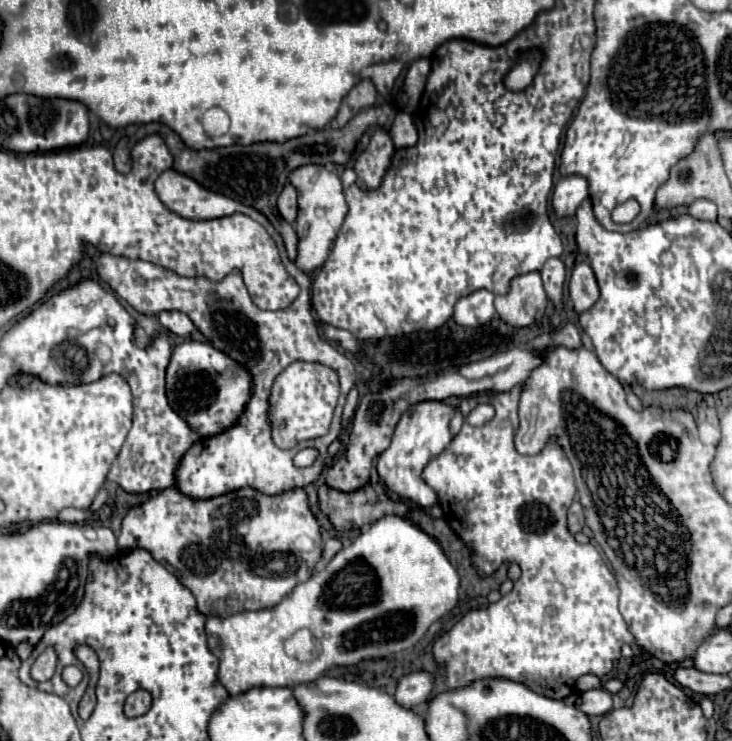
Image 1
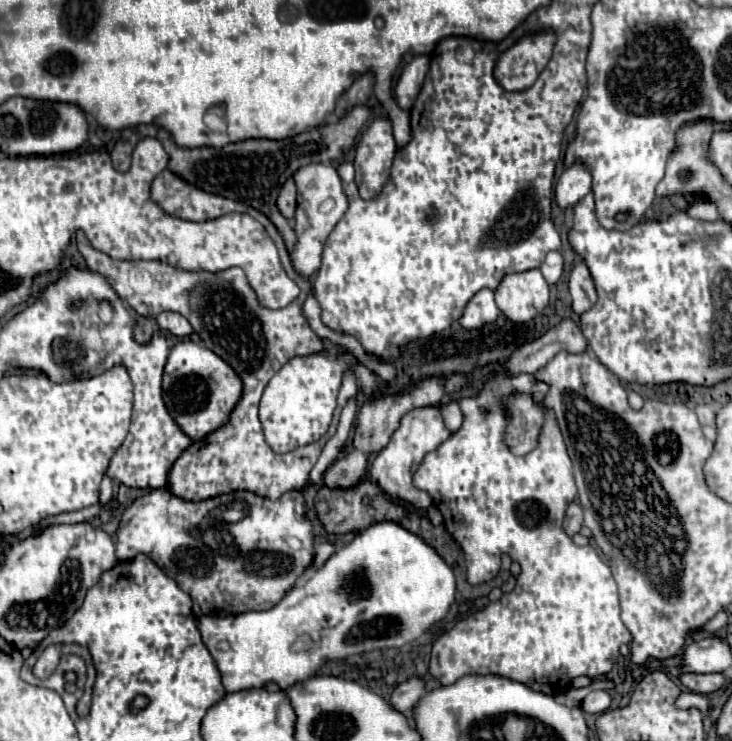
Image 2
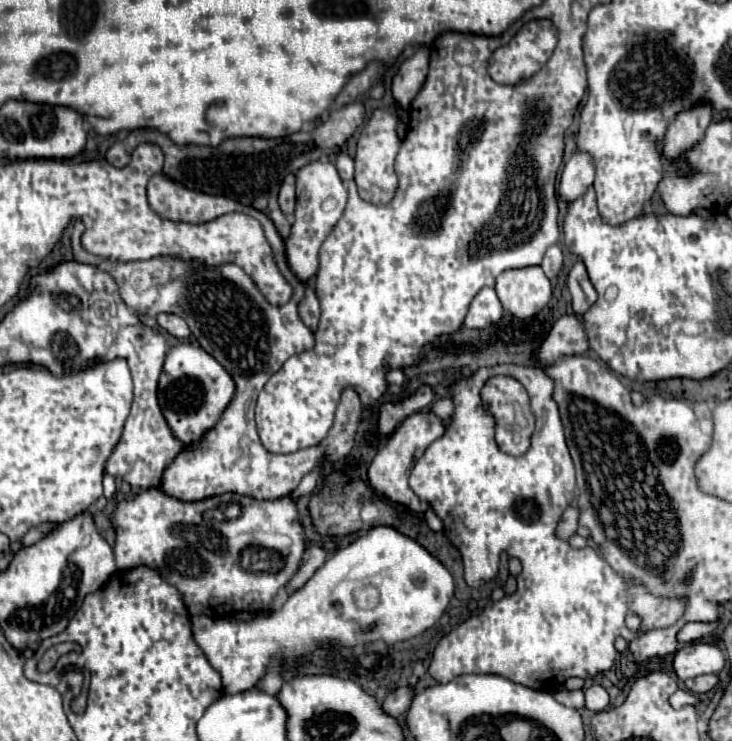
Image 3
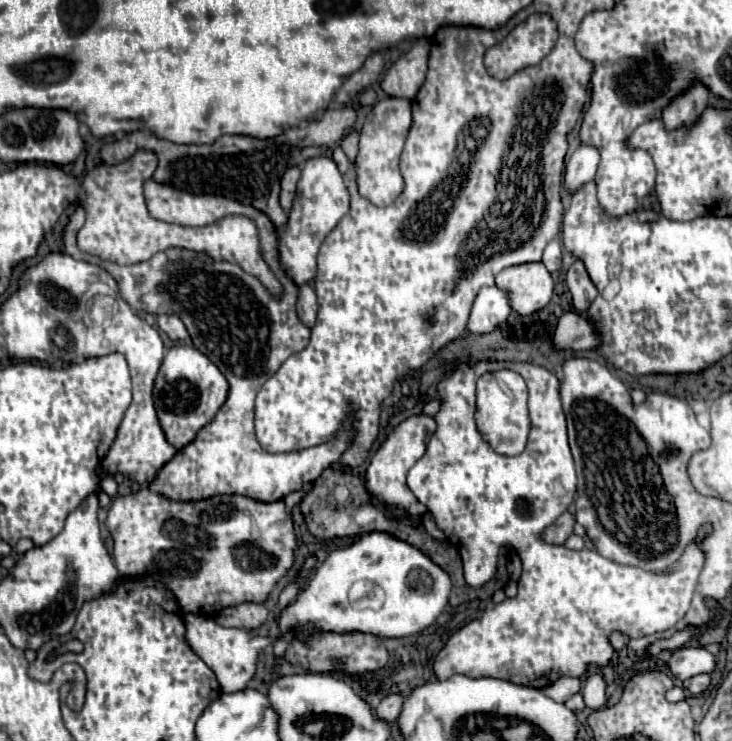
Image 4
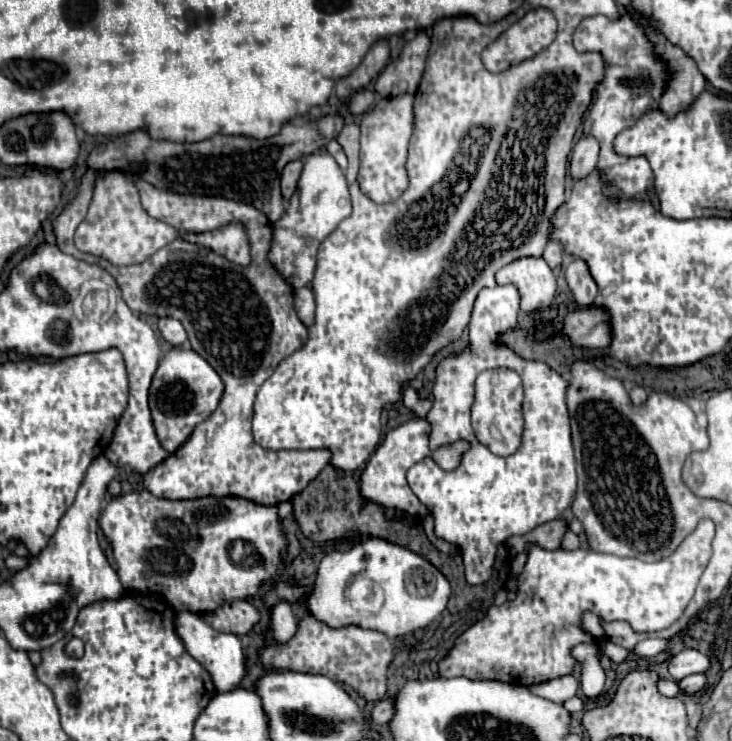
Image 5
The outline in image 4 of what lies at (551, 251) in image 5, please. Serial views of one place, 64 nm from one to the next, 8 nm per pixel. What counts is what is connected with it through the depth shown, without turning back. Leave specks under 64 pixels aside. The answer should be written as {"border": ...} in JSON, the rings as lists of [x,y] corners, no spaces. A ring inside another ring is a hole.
{"border":[[[554,238],[546,250],[544,250],[544,256],[542,256],[542,262],[544,266],[550,270],[550,272],[558,272],[560,270],[560,264],[562,264],[562,244],[560,244],[560,238]]]}

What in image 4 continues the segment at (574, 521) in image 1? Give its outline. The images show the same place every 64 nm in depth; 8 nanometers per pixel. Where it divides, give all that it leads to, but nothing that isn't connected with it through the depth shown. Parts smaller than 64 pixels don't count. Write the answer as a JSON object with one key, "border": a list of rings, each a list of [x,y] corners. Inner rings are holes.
{"border":[[[564,512],[552,526],[548,526],[542,532],[542,540],[548,544],[564,544],[566,538],[572,534],[574,528],[574,518],[570,512]]]}

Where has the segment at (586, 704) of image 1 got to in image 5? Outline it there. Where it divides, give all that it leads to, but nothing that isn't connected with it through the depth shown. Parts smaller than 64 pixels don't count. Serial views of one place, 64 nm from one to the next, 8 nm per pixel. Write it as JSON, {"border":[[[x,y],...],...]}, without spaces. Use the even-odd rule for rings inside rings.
{"border":[[[596,640],[592,642],[580,642],[572,648],[572,658],[580,664],[580,686],[582,692],[596,700],[604,688],[604,668],[600,664],[600,654],[596,648]]]}

